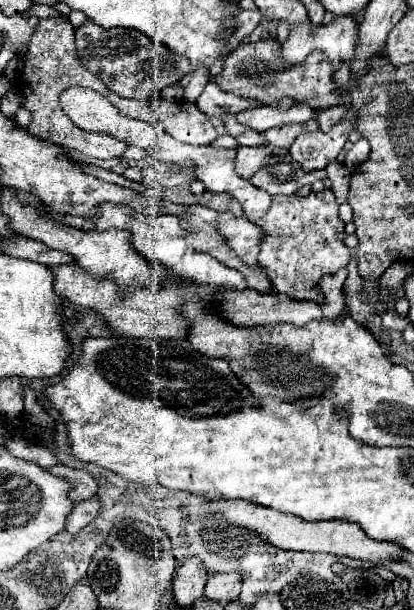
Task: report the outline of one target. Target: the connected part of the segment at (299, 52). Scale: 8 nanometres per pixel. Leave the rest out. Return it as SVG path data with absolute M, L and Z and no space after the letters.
M336 17L330 25L314 25L314 23L302 23L295 25L289 31L286 41L281 44L282 57L290 65L304 63L304 59L312 51L324 51L328 61L332 63L334 69L340 69L344 63L352 63L356 55L356 45L358 45L358 23L352 17Z

